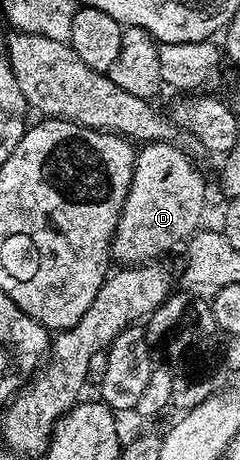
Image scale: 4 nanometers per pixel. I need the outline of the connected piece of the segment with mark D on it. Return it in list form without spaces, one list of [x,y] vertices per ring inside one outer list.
[[[151,142],[137,150],[131,188],[113,233],[114,263],[127,267],[152,262],[197,233],[205,210],[205,178],[196,165],[180,145],[171,142]]]

